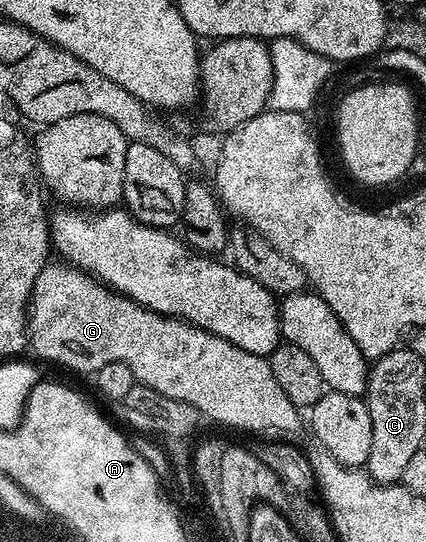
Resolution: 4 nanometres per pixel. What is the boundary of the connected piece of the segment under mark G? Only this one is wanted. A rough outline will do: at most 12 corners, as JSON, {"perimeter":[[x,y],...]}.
{"perimeter":[[56,260],[30,350],[135,381],[260,440],[301,411],[267,357]]}

